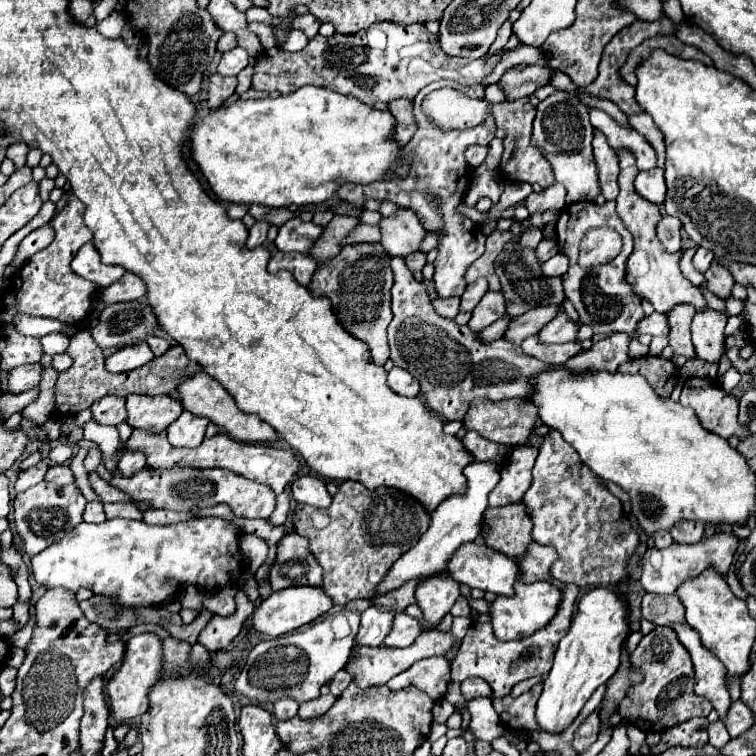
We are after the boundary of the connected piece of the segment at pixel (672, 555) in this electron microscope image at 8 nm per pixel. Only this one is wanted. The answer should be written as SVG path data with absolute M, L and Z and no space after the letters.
M720 531L720 533L714 533L712 537L704 537L698 545L678 545L678 543L674 543L668 549L650 547L650 549L646 549L646 553L642 557L640 585L648 593L672 595L684 579L696 577L706 567L714 567L718 573L726 575L728 569L730 569L730 563L732 563L732 555L736 551L736 543L738 543L738 537L734 533L730 535L730 533Z

